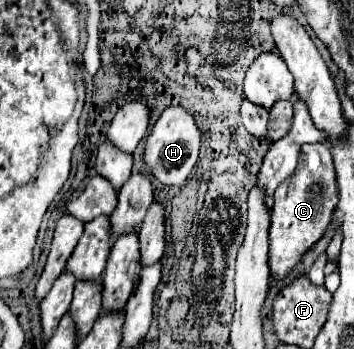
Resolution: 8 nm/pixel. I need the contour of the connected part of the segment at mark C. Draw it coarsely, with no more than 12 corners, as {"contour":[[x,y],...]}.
{"contour":[[303,147],[275,191],[273,281],[289,277],[337,207],[329,147]]}

